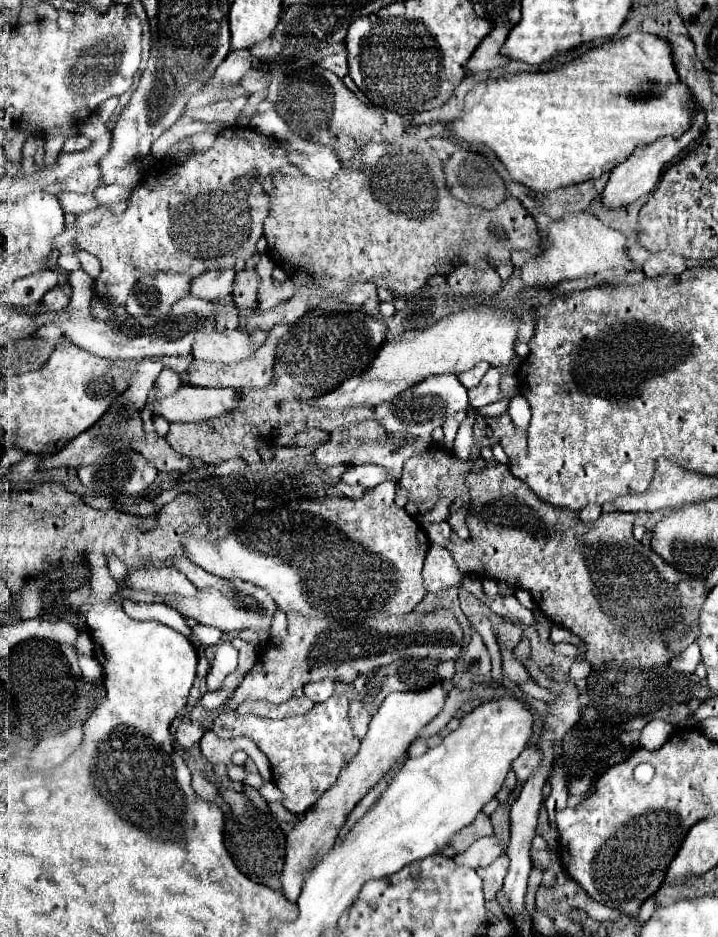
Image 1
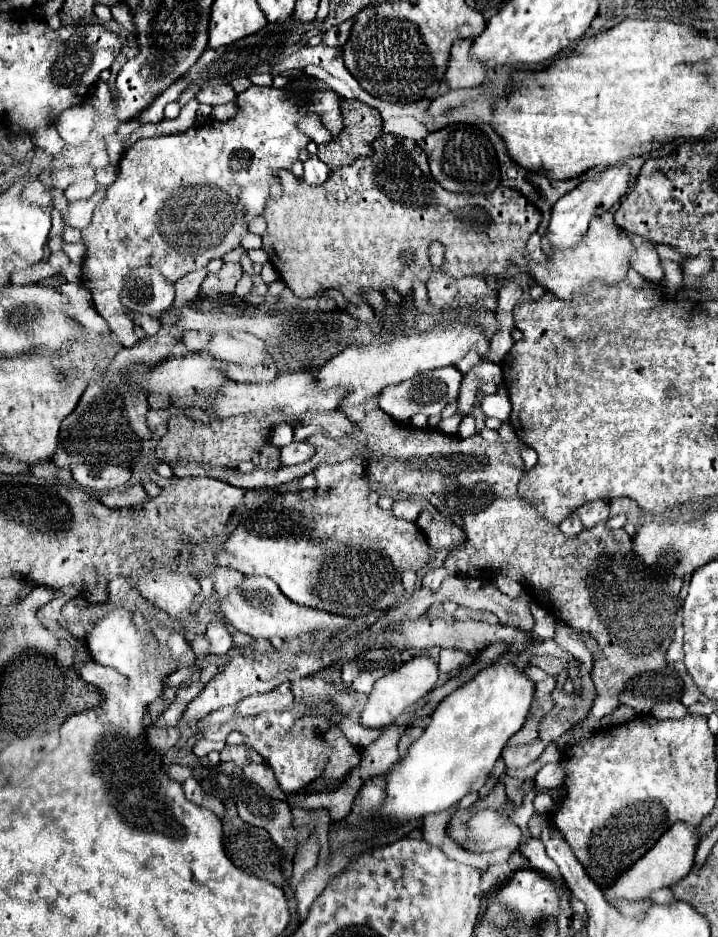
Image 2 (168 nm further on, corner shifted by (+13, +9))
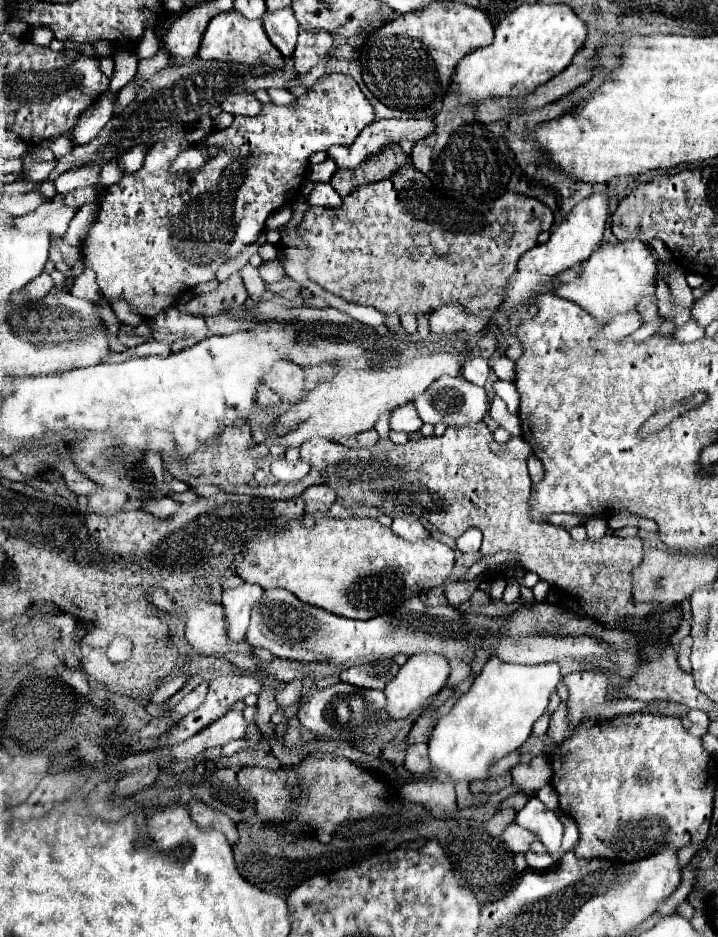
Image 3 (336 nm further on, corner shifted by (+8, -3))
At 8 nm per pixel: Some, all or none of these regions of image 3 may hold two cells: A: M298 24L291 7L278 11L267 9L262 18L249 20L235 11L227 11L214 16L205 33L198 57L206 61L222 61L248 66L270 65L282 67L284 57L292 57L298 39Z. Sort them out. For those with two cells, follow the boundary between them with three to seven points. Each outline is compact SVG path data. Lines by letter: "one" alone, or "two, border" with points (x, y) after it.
A: two, border (262, 18), (262, 26), (266, 36), (284, 56)

